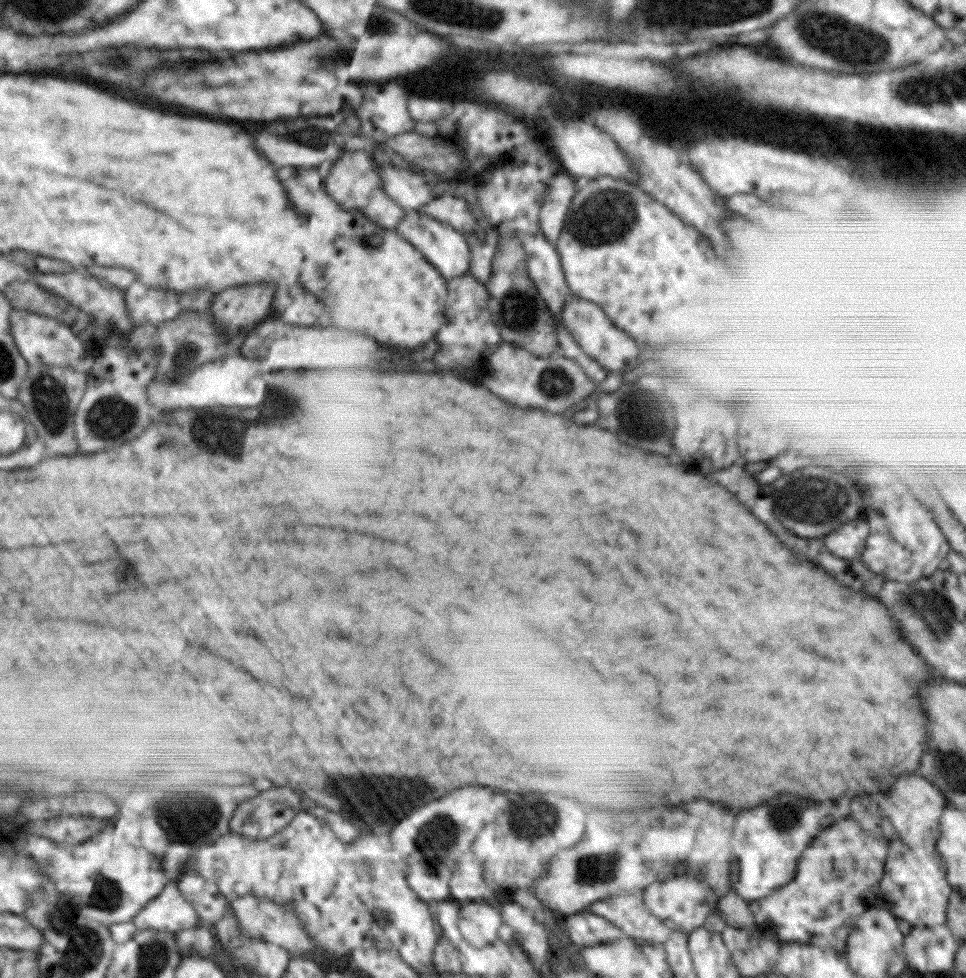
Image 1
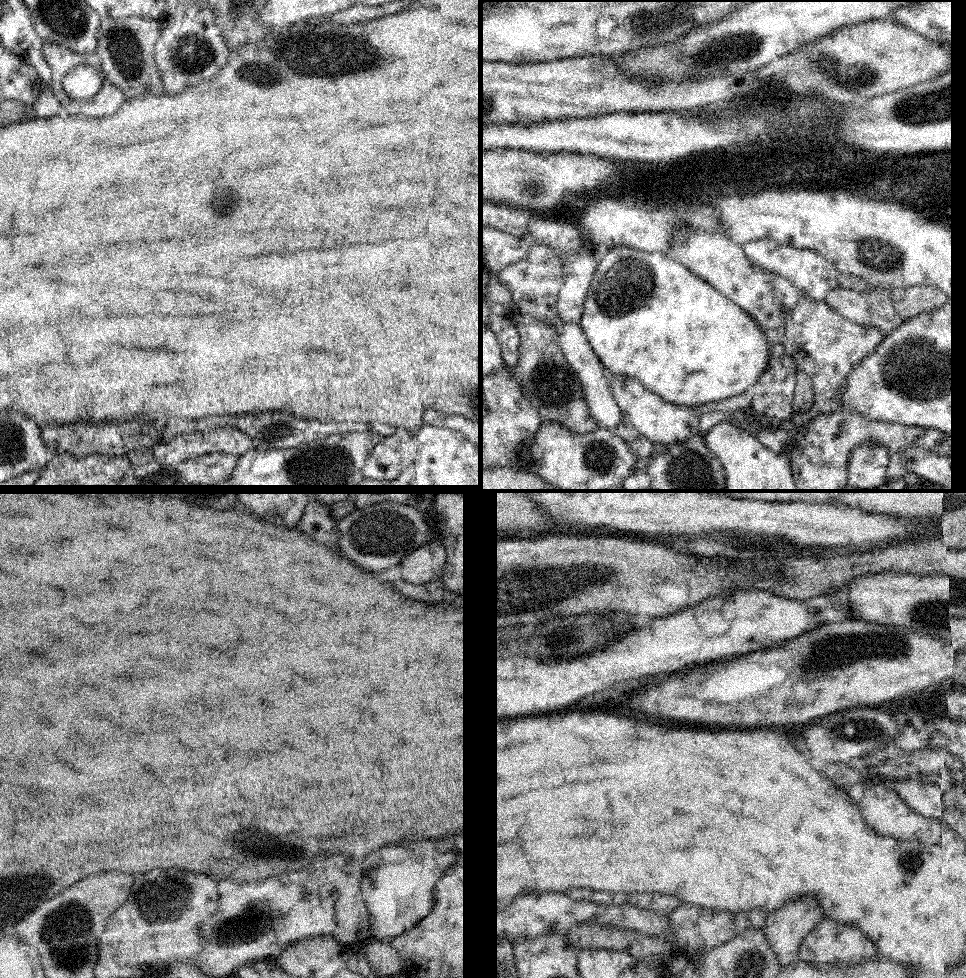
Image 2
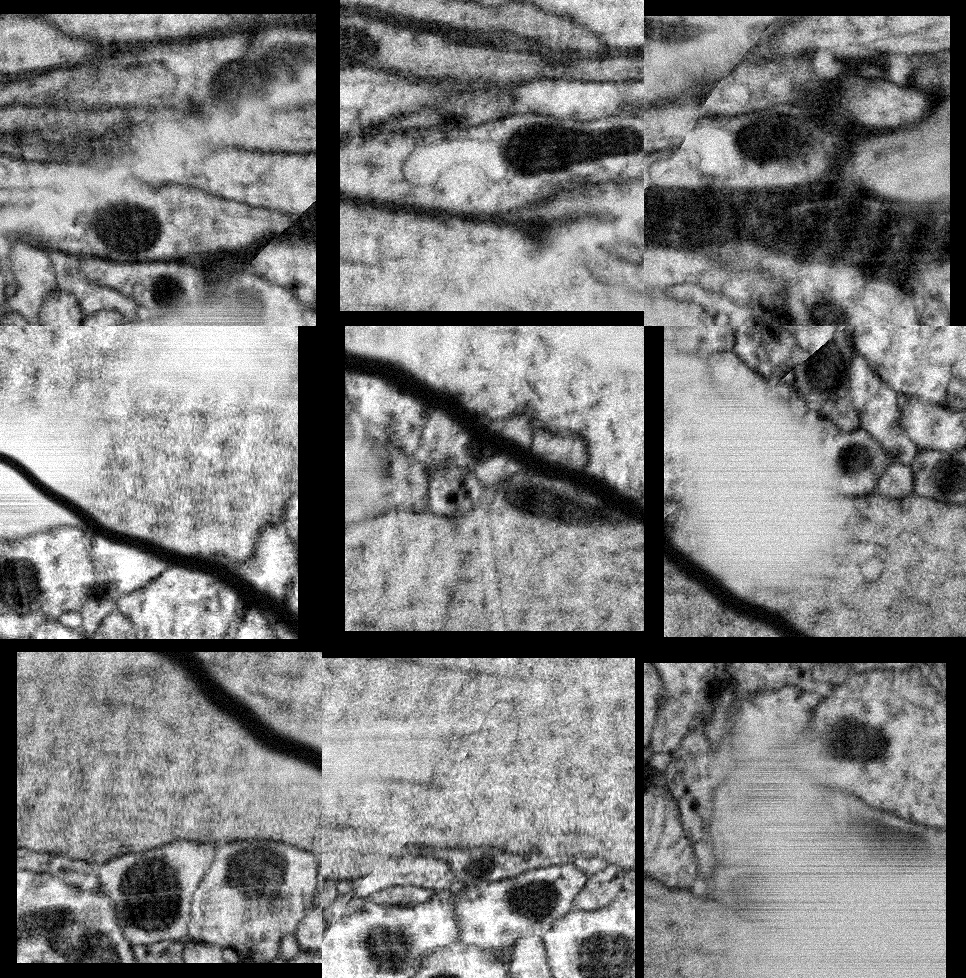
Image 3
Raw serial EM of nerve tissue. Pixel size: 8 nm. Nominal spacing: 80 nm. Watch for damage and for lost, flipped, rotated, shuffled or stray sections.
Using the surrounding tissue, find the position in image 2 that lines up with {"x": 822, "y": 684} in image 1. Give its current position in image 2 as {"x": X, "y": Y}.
{"x": 426, "y": 713}

